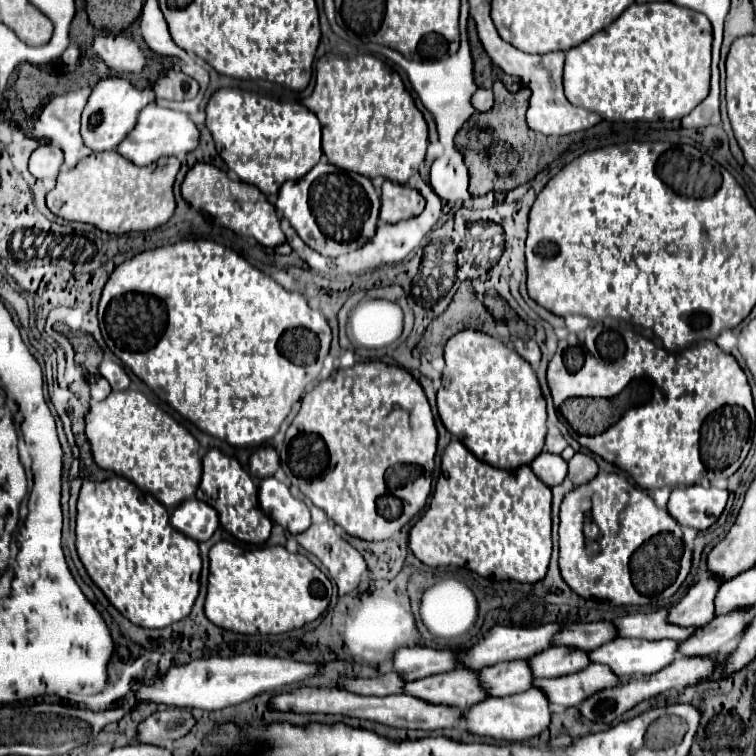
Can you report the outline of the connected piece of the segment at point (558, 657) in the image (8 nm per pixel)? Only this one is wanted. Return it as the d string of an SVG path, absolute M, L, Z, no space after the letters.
M550 646L528 660L534 678L554 678L574 674L578 670L584 670L588 664L590 662L586 662L586 652L566 650L558 646Z

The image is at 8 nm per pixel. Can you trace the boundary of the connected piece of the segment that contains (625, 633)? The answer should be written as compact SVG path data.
M656 610L650 614L628 614L616 618L612 624L616 628L616 636L620 638L642 638L642 640L678 640L682 642L694 630L684 630L680 626L666 626L666 610Z

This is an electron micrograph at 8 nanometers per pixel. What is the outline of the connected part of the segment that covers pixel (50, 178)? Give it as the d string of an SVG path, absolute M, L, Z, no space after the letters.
M40 144L30 156L28 170L34 178L38 178L42 182L54 182L62 162L64 162L64 158L62 158L62 150L58 150L58 146Z

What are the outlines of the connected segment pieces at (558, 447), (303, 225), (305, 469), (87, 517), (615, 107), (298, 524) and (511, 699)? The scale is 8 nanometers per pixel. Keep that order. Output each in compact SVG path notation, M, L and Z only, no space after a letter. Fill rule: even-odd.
M548 426L548 434L546 434L546 450L552 454L560 454L566 448L566 440L562 438L560 430L556 426Z
M322 160L318 166L314 166L314 170L310 170L310 174L306 174L306 178L282 184L276 210L292 224L298 236L312 250L322 256L336 258L360 248L374 236L380 196L374 190L370 178L338 170L330 162Z
M356 362L348 370L334 370L326 380L318 382L318 386L302 398L302 406L286 430L286 466L296 478L306 482L302 490L304 496L308 496L314 506L322 508L328 518L340 524L350 536L362 540L388 540L426 504L432 486L436 440L438 432L430 404L422 386L410 372L400 366L386 366L382 362ZM402 462L416 462L416 466L422 468L422 474L416 480L406 482L402 512L400 516L388 520L376 512L376 500L388 492L384 480L386 470Z
M114 476L104 482L84 482L76 512L76 550L112 606L142 628L166 628L186 618L200 588L198 542L170 526L168 510L130 480Z
M674 2L632 4L610 26L566 52L566 98L616 122L682 118L710 90L710 46L712 26L704 14Z
M264 478L258 486L258 502L264 514L272 518L272 522L280 524L290 534L300 534L310 526L310 510L308 506L294 498L282 482L276 478Z
M530 688L522 694L506 696L506 698L486 698L466 710L464 714L464 730L476 736L488 736L504 742L522 742L532 736L538 736L550 724L550 710L546 702L546 694L538 688Z

